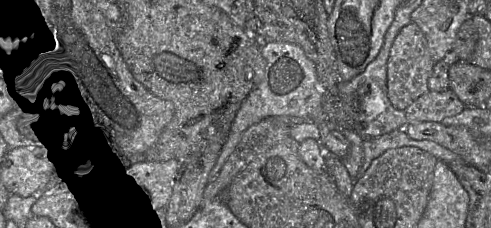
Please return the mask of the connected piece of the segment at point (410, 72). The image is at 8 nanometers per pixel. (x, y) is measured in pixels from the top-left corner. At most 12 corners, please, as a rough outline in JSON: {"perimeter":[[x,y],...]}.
{"perimeter":[[403,27],[387,62],[386,93],[404,111],[429,91],[434,62],[422,30]]}

